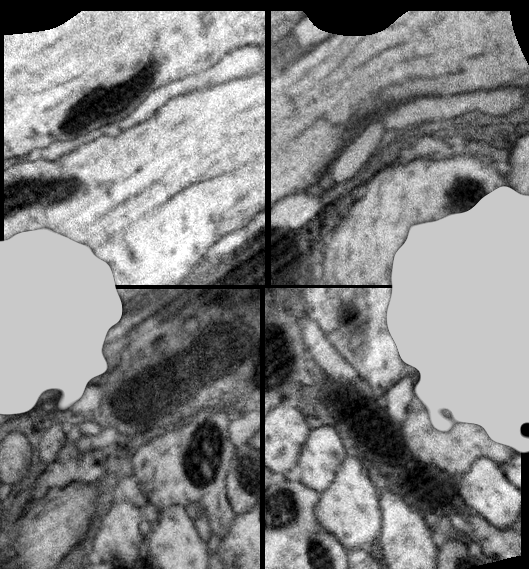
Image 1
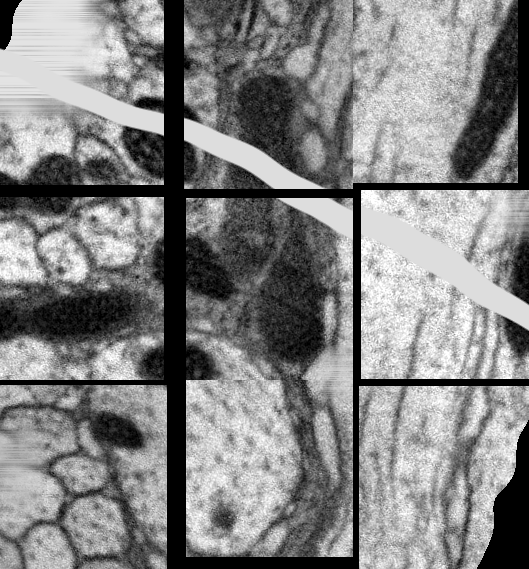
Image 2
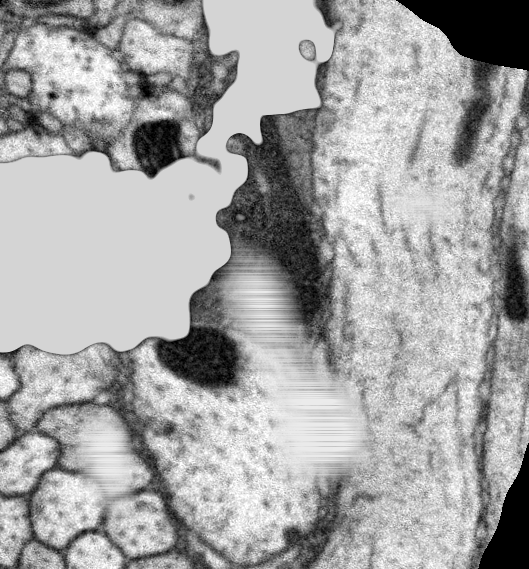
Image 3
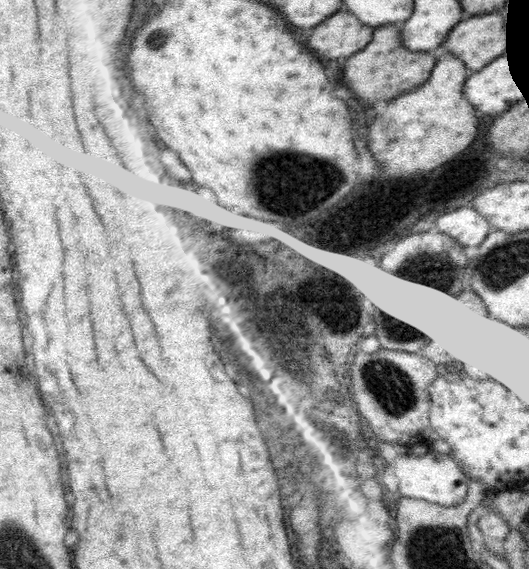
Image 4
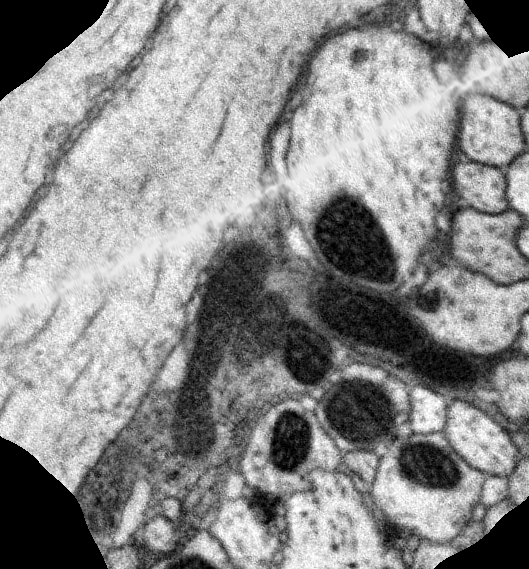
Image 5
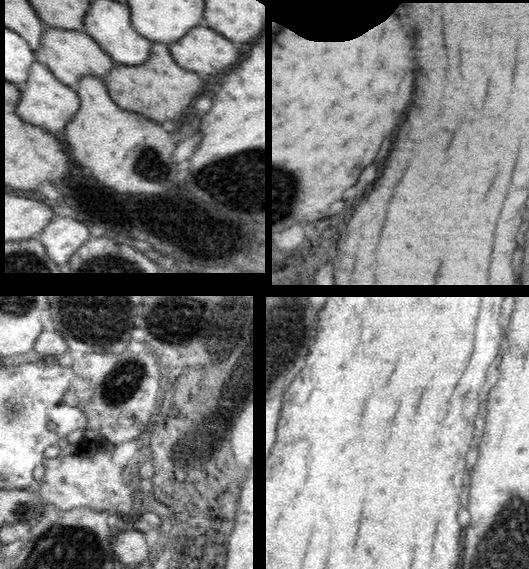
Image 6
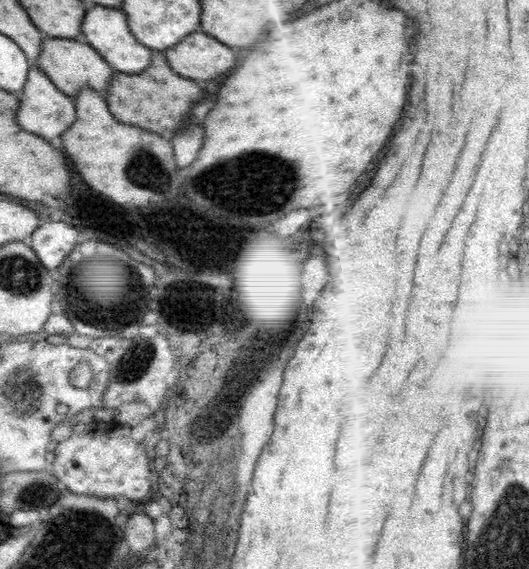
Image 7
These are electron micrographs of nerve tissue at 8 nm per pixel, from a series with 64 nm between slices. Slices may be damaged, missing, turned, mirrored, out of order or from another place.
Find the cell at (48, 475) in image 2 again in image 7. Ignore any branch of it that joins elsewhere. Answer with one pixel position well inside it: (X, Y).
(160, 14)

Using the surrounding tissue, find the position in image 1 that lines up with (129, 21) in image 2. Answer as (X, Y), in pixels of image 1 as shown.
(133, 539)

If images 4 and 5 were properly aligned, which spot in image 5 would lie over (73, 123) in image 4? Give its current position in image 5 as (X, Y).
(252, 31)

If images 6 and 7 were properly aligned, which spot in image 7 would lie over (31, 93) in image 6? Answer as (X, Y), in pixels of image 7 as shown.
(26, 98)

